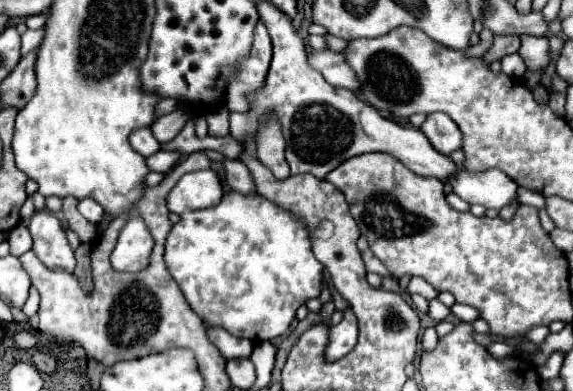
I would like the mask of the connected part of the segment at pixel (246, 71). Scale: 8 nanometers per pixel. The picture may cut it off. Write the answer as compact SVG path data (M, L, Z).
M263 22L257 24L251 54L247 60L241 62L237 78L229 84L229 90L225 92L225 106L233 112L247 112L251 110L249 96L263 88L267 70L271 62L271 38L267 34L267 28Z

